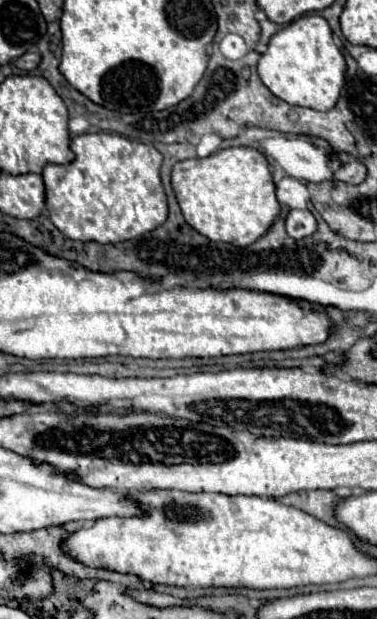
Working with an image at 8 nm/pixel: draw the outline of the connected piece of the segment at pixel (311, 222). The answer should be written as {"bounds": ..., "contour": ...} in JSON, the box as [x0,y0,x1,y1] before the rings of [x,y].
{"bounds":[285,209,317,239],"contour":[[[291,209],[285,219],[285,229],[293,239],[303,239],[317,229],[317,221],[315,221],[313,213],[307,209],[305,211]]]}

